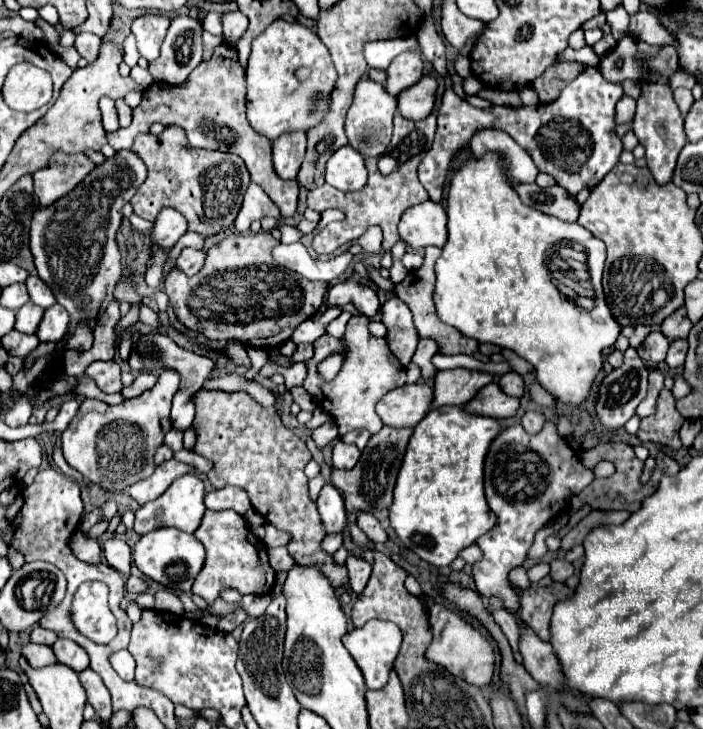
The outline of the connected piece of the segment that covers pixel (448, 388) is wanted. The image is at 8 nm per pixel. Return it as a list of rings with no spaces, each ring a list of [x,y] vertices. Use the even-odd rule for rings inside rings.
[[[463,368],[437,372],[431,406],[433,408],[465,406],[491,380],[493,380],[491,374],[471,372],[471,370],[463,370]]]

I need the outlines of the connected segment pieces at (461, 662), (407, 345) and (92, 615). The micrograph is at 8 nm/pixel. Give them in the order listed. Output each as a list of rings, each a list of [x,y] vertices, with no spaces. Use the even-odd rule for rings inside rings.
[[[435,604],[429,610],[429,622],[433,628],[433,640],[425,652],[425,658],[429,662],[443,666],[445,670],[449,670],[457,678],[461,676],[465,682],[469,682],[473,686],[479,686],[479,688],[487,686],[493,678],[493,666],[495,666],[493,646],[489,644],[489,640],[485,640],[479,634],[479,630],[469,626],[457,612],[447,610],[441,604]]]
[[[391,296],[381,306],[381,316],[383,316],[381,322],[387,326],[385,340],[391,352],[399,358],[403,366],[407,366],[419,342],[419,338],[415,338],[415,326],[411,322],[411,310],[407,308],[405,302]]]
[[[85,582],[73,598],[73,622],[79,632],[99,644],[115,638],[115,616],[107,604],[107,586],[101,582]]]

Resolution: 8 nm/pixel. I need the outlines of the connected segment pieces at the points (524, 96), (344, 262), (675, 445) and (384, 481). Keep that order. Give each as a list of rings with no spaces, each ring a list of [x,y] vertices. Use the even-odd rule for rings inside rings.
[[[527,86],[520,89],[518,88],[517,92],[524,106],[534,106],[539,103],[538,95],[533,87]]]
[[[301,243],[277,244],[273,248],[275,262],[288,270],[301,274],[307,280],[325,280],[331,282],[343,274],[349,267],[353,255],[347,251],[331,260],[313,259],[307,248]]]
[[[661,390],[657,400],[657,414],[651,418],[643,418],[637,438],[641,442],[657,442],[671,450],[681,448],[679,428],[685,422],[683,416],[675,410],[675,398],[669,390]]]
[[[383,426],[377,434],[371,436],[369,444],[365,446],[361,460],[353,470],[333,470],[331,478],[337,488],[345,492],[345,508],[347,514],[351,512],[361,512],[361,510],[385,510],[393,502],[393,486],[395,478],[405,454],[405,446],[409,442],[409,436],[413,434],[413,428],[393,428],[393,426]]]

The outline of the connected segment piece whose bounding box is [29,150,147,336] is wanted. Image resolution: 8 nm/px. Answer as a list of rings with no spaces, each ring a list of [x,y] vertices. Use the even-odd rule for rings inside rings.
[[[119,150],[113,158],[107,158],[105,164],[97,166],[71,194],[49,208],[37,210],[33,216],[29,232],[31,254],[35,258],[39,278],[51,288],[57,302],[71,314],[67,336],[75,330],[81,318],[87,318],[93,328],[107,304],[113,300],[115,282],[123,272],[115,240],[123,220],[121,208],[135,196],[145,176],[147,168],[137,154],[131,150]],[[85,296],[91,298],[91,304],[85,310],[79,310]]]

